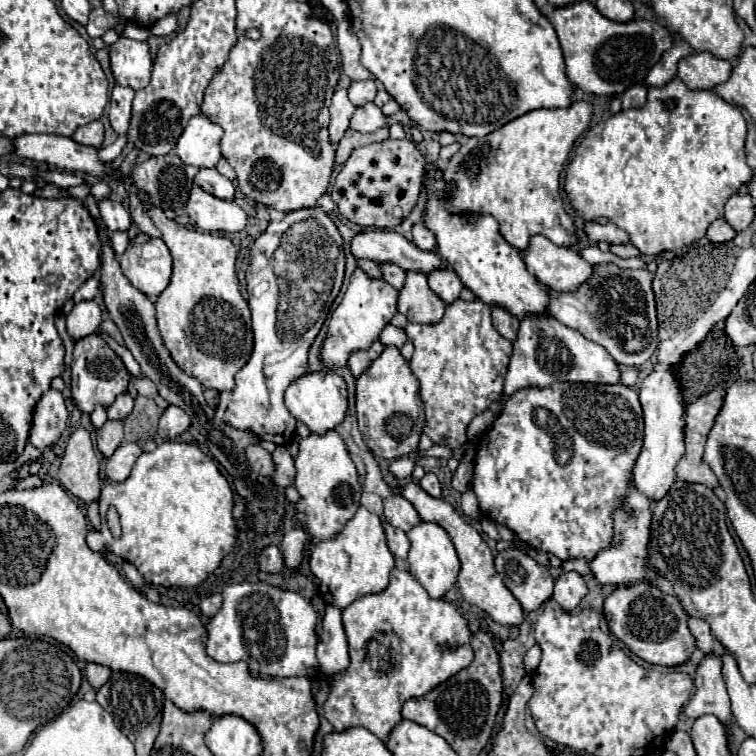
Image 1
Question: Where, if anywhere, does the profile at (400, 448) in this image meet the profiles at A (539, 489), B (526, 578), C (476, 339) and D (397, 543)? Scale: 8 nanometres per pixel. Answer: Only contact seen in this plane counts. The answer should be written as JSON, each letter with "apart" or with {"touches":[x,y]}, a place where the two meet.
{"A":"apart","B":"apart","C":{"touches":[419,394]},"D":"apart"}

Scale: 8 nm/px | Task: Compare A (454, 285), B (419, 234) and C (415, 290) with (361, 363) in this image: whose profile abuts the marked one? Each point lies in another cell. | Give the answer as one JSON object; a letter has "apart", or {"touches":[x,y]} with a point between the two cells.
{"A":"apart","B":"apart","C":"apart"}

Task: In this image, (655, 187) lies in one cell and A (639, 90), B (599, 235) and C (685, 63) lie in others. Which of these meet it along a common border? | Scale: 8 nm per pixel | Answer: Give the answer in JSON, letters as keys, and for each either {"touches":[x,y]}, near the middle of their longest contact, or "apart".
{"A":{"touches":[638,106]},"B":{"touches":[621,229]},"C":{"touches":[689,87]}}

